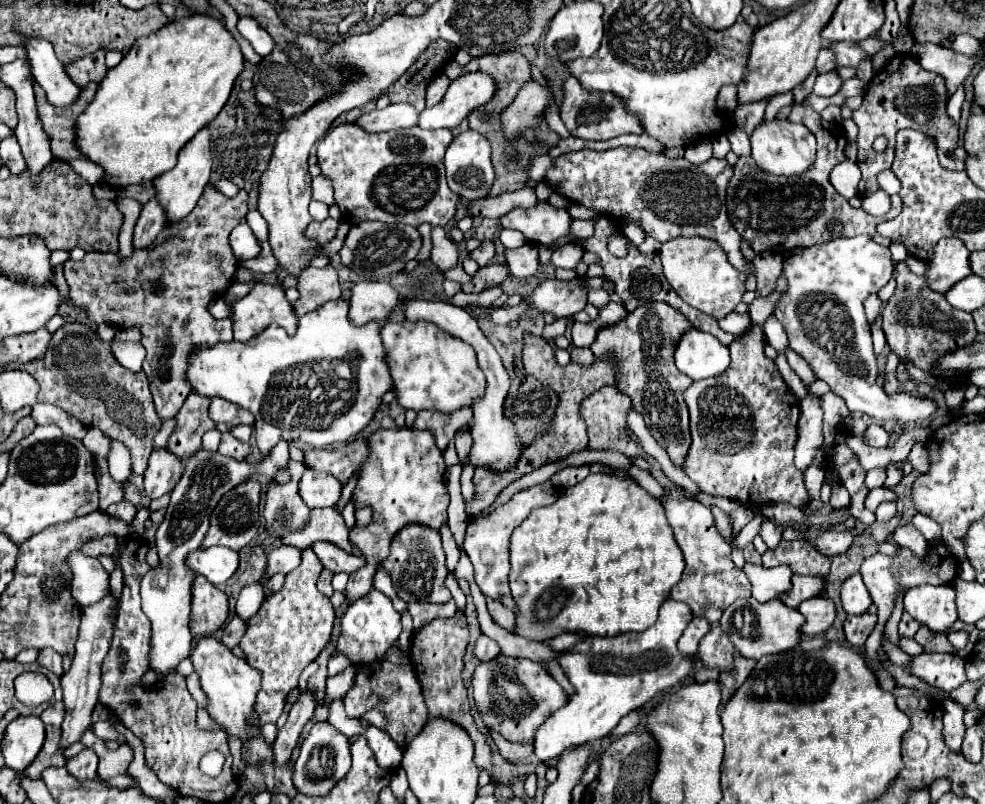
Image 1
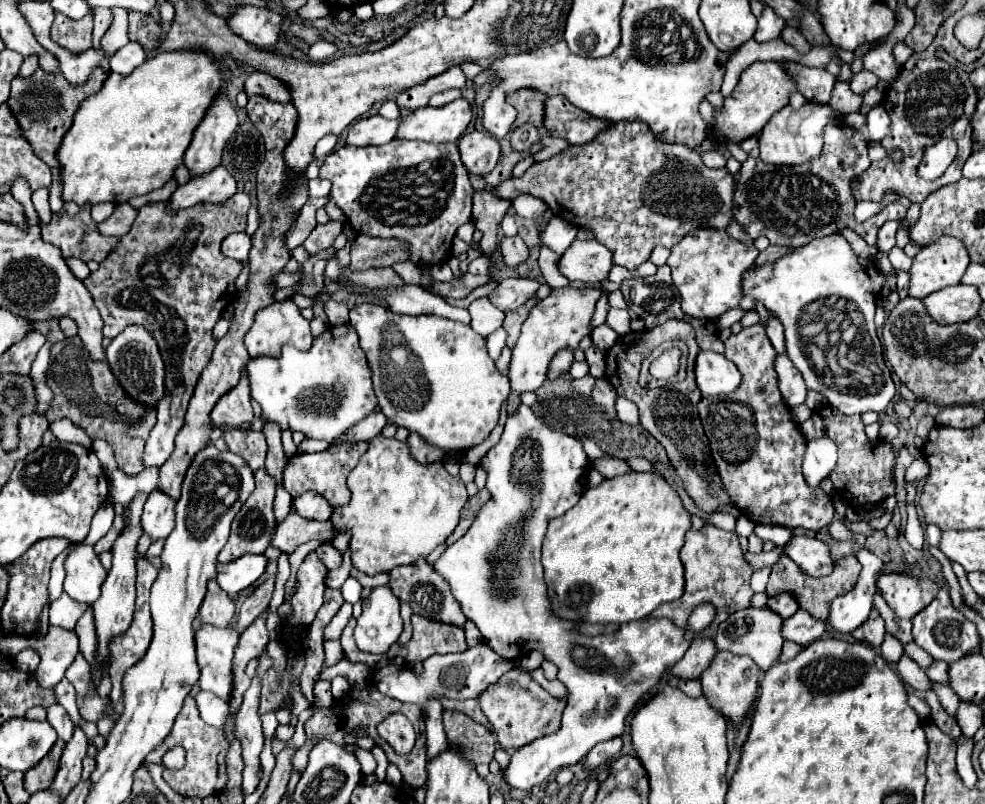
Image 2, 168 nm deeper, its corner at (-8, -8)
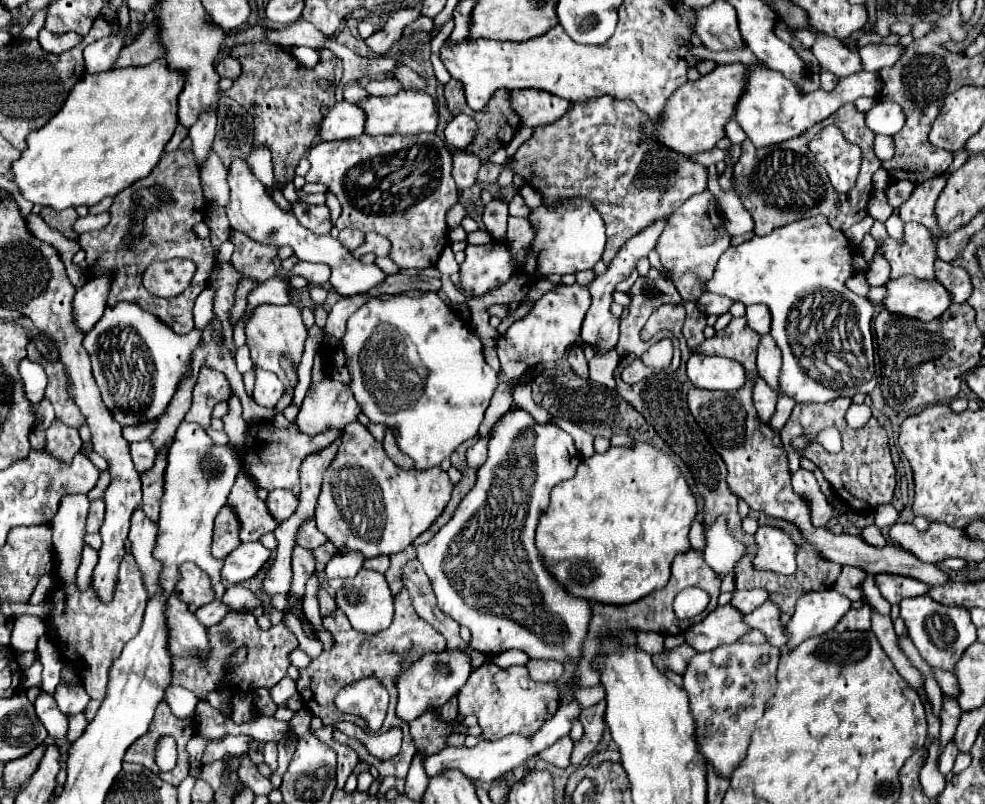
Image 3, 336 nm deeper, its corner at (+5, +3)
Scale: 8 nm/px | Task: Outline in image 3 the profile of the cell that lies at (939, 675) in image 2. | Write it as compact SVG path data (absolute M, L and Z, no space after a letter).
M933 670L933 676L945 694L957 696L957 678L953 674L947 674L945 670Z

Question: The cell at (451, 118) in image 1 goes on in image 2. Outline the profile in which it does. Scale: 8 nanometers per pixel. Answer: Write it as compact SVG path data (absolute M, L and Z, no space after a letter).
M460 97L444 107L420 107L408 117L402 117L396 139L428 143L458 141L464 135L470 121L470 103Z

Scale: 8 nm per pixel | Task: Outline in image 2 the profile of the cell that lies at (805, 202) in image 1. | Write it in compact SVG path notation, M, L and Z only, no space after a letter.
M828 125L826 129L826 137L824 137L824 149L820 153L818 159L802 163L802 165L768 165L762 159L754 159L748 157L742 163L740 169L740 183L734 191L734 205L732 205L732 213L738 219L738 223L752 235L766 235L770 239L772 245L784 245L784 247L798 247L808 243L810 239L816 237L824 237L830 233L838 233L842 229L852 229L856 231L868 245L876 245L876 233L878 229L888 221L888 219L904 219L906 217L906 207L904 205L884 205L880 213L876 213L874 217L870 217L864 223L858 223L854 219L854 207L856 201L850 195L850 179L852 175L862 173L864 169L868 169L870 159L868 159L868 143L866 139L852 127L848 125Z

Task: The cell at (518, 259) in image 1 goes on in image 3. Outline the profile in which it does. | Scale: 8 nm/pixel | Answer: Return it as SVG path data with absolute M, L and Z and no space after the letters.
M491 200L483 210L483 224L485 230L491 234L493 240L507 240L507 204L503 200Z

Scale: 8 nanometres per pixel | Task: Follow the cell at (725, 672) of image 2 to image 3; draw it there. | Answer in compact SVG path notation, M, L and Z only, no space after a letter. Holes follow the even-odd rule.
M723 644L711 652L695 654L683 674L683 688L689 694L691 714L697 720L699 750L721 776L731 776L747 752L751 730L763 716L765 702L775 694L779 656L781 650L771 644ZM747 658L749 664L745 664Z

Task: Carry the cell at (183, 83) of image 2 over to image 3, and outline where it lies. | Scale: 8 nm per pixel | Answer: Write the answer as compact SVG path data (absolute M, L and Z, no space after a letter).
M165 58L147 66L85 74L85 78L73 86L59 114L55 114L47 126L27 136L27 150L23 150L21 158L13 162L13 182L29 202L51 206L55 210L77 208L81 204L93 206L105 196L117 196L135 180L149 176L161 160L163 148L177 128L177 96L181 94L183 84L185 72L171 70Z

